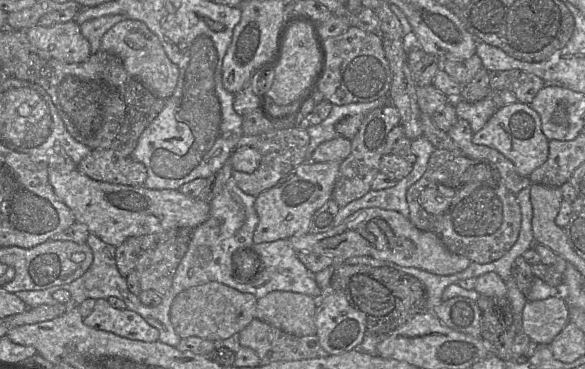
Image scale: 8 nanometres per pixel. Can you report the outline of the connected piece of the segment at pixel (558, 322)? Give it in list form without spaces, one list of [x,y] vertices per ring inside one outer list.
[[[562,296],[527,301],[523,308],[523,332],[537,344],[550,345],[569,321],[569,306]]]

